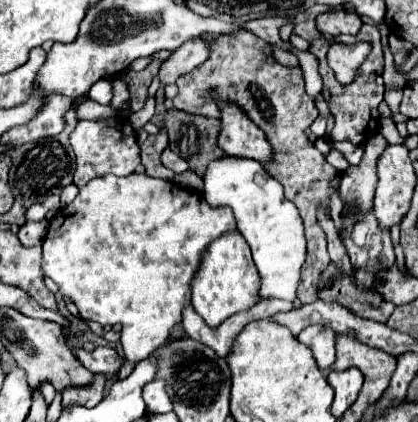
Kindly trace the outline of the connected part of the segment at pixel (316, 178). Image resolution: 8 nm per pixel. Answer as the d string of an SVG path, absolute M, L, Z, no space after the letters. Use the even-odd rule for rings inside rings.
M238 31L234 35L214 35L202 33L202 39L210 43L210 57L190 73L178 77L176 85L180 89L174 97L174 107L184 113L216 117L216 99L238 105L268 137L274 147L274 161L264 165L276 181L284 185L286 197L298 207L300 217L304 219L306 239L308 239L308 257L302 267L302 279L298 287L298 299L302 303L316 301L318 277L328 267L330 257L326 251L326 235L316 221L316 209L330 205L328 185L334 179L340 179L332 165L326 163L324 155L308 139L306 131L312 121L318 117L314 99L304 91L304 77L300 67L280 65L266 41L256 37L250 31Z

